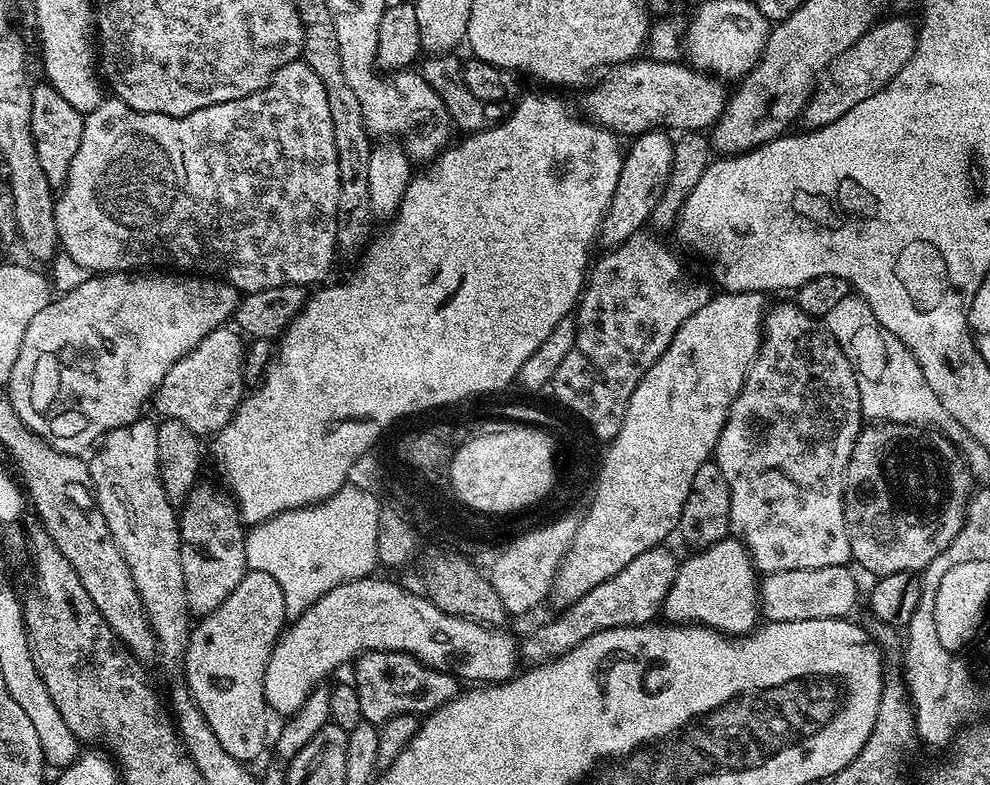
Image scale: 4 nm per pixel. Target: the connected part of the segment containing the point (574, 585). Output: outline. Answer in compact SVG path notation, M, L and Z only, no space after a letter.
M763 292L713 295L706 306L698 310L698 314L682 322L662 358L658 358L658 362L654 362L654 366L650 366L638 382L628 422L611 456L608 456L607 468L604 468L599 500L584 528L576 529L580 536L574 557L561 573L561 586L554 591L555 598L564 600L565 605L573 604L594 590L594 586L614 578L614 574L618 574L626 562L634 562L638 554L661 547L667 541L664 539L679 529L694 476L715 453L724 423L728 421L728 412L738 393L744 389L744 380L748 377L756 353L760 351L766 321L764 300L766 296Z

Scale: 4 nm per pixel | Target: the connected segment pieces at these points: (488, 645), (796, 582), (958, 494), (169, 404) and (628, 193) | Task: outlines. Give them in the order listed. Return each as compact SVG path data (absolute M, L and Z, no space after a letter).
M365 578L362 580L347 580L342 586L334 586L328 593L322 594L320 598L309 606L305 612L293 619L291 623L283 630L283 635L277 641L270 656L269 668L265 672L265 698L269 709L273 713L281 712L281 717L287 718L306 702L309 694L314 691L317 685L327 681L327 676L331 674L335 668L340 668L344 663L355 661L363 652L409 652L416 656L417 659L423 660L425 663L432 664L433 667L439 668L442 672L451 672L453 676L461 681L472 680L468 682L483 682L485 685L498 684L506 680L511 680L517 675L516 660L518 661L518 640L515 640L508 632L500 632L499 627L488 627L482 624L475 624L473 620L467 620L461 616L451 616L449 612L438 610L435 605L424 600L416 600L417 596L408 596L408 592L402 591L402 586L396 584L393 580L378 580L375 578Z
M822 566L814 570L769 572L762 582L762 600L769 621L839 620L856 604L856 576L851 567Z
M876 422L861 427L860 437L852 451L848 481L844 483L844 513L852 560L860 563L866 571L876 572L877 577L899 572L919 573L927 568L938 554L942 554L942 550L950 546L950 542L954 542L968 511L973 488L972 476L964 469L965 457L947 437L936 434L936 437L929 438L918 432L919 429L911 425Z
M225 326L206 334L182 359L174 362L156 388L154 405L166 420L181 420L201 438L220 432L236 413L246 387L242 382L242 344L239 333Z
M653 130L643 132L627 145L623 153L624 161L618 178L618 186L614 190L614 198L608 211L604 213L604 221L600 226L599 243L604 246L615 246L626 238L641 231L651 221L654 206L662 198L668 185L670 170L674 166L674 140L667 131Z

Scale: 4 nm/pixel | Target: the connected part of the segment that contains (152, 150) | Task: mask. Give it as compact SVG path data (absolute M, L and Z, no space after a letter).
M303 59L282 66L274 78L262 90L246 98L230 102L218 102L194 114L167 116L134 110L126 102L106 98L98 110L84 116L82 142L74 162L70 162L68 181L62 186L64 192L55 197L56 225L63 255L74 258L80 266L86 266L89 273L131 272L155 266L160 270L179 270L184 274L203 274L219 278L241 293L261 292L274 286L298 284L319 285L329 279L328 271L336 260L336 215L340 207L336 204L340 197L338 186L338 154L334 150L334 122L330 122L330 105L326 102L326 86Z

